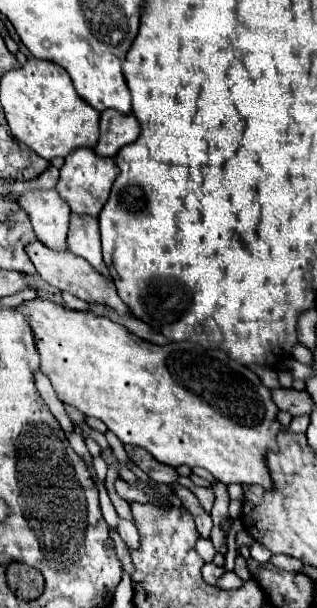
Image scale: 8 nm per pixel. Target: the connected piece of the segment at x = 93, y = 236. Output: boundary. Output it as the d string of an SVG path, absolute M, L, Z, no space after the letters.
M70 214L70 232L68 232L68 248L72 254L90 262L102 276L110 278L108 268L102 260L100 250L100 232L98 218L92 216L74 216Z

